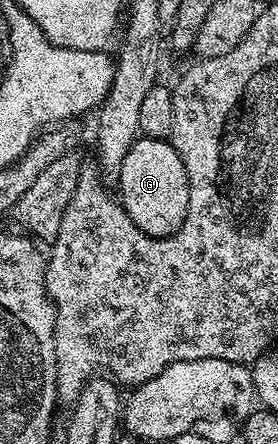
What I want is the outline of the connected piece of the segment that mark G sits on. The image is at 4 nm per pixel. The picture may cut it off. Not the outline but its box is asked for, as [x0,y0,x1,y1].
[117,136,189,237]

